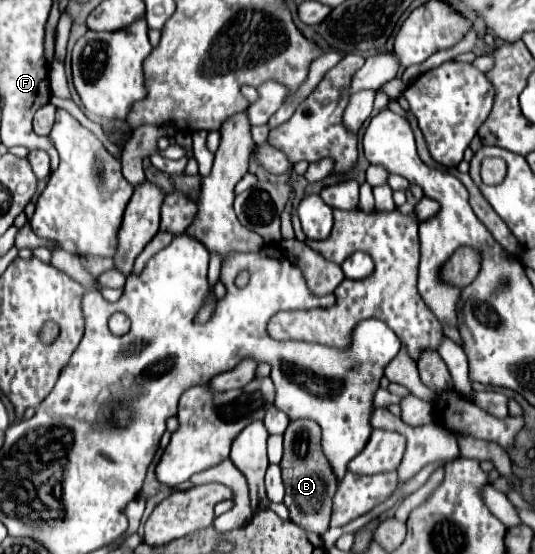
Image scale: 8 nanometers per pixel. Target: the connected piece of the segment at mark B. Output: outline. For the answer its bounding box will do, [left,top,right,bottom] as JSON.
[282,419,338,535]

